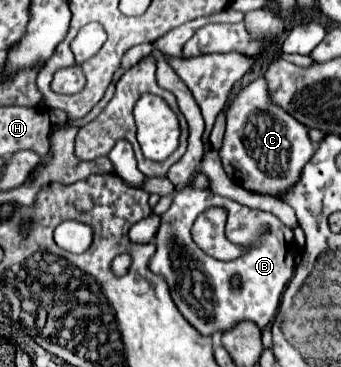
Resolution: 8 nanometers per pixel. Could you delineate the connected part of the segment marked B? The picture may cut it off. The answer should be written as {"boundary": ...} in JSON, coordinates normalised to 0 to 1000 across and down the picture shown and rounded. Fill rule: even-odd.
{"boundary":[[[557,496],[545,507],[528,507],[522,523],[510,523],[510,550],[504,550],[499,572],[475,583],[475,616],[469,616],[452,659],[457,659],[457,692],[440,708],[440,736],[452,747],[475,747],[493,763],[504,817],[516,823],[528,856],[598,916],[616,916],[622,905],[674,899],[686,883],[698,883],[710,872],[739,872],[762,894],[774,894],[809,861],[827,796],[833,796],[845,763],[856,757],[868,725],[865,692],[871,689],[871,670],[862,670],[856,627],[845,627],[809,589],[798,589],[786,578],[768,578],[768,572],[739,572],[739,567],[698,556],[698,550],[672,540],[622,529],[622,523],[610,526],[607,518],[575,515]],[[630,561],[669,572],[669,610],[663,610],[663,646],[669,654],[686,659],[686,665],[727,670],[721,692],[710,692],[704,703],[674,708],[674,714],[651,714],[651,708],[633,708],[633,703],[598,692],[569,665],[569,654],[557,649],[557,621],[563,621],[575,589],[587,578]],[[686,747],[698,747],[704,763],[710,763],[704,785],[674,779],[674,757]]]}

